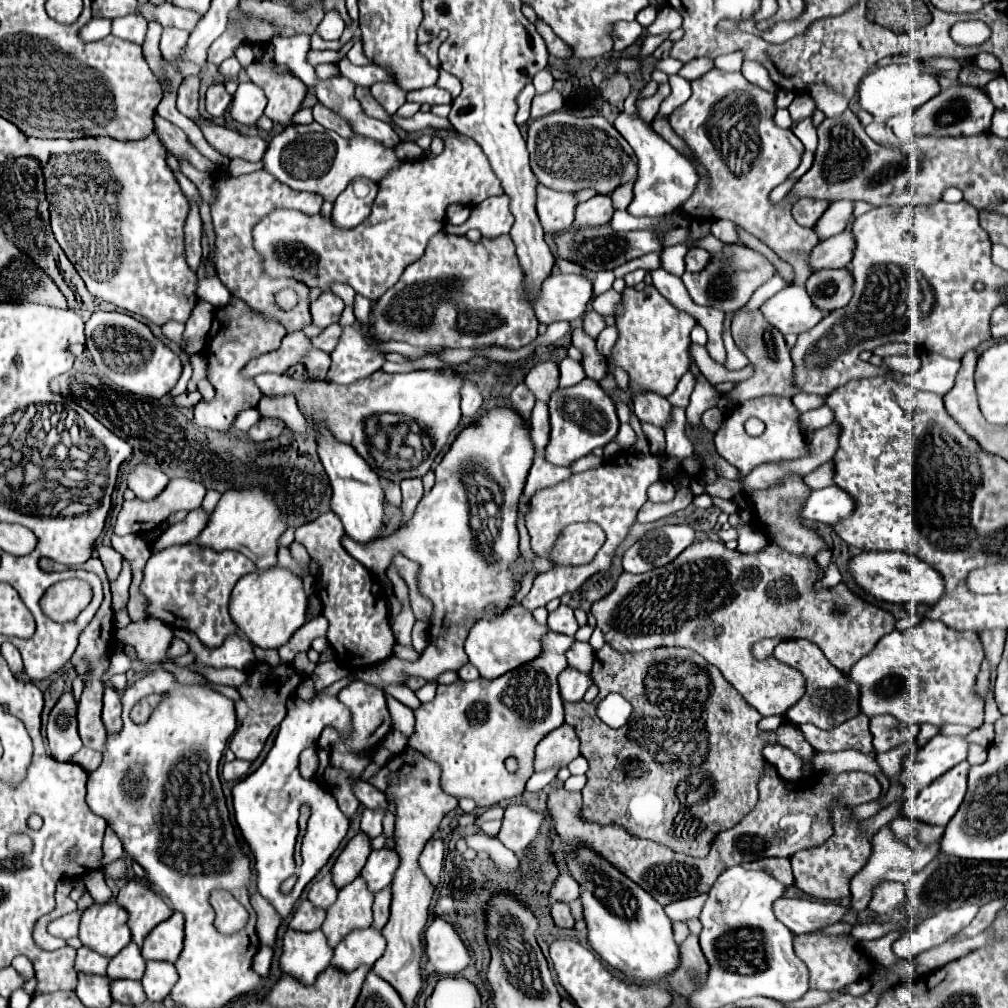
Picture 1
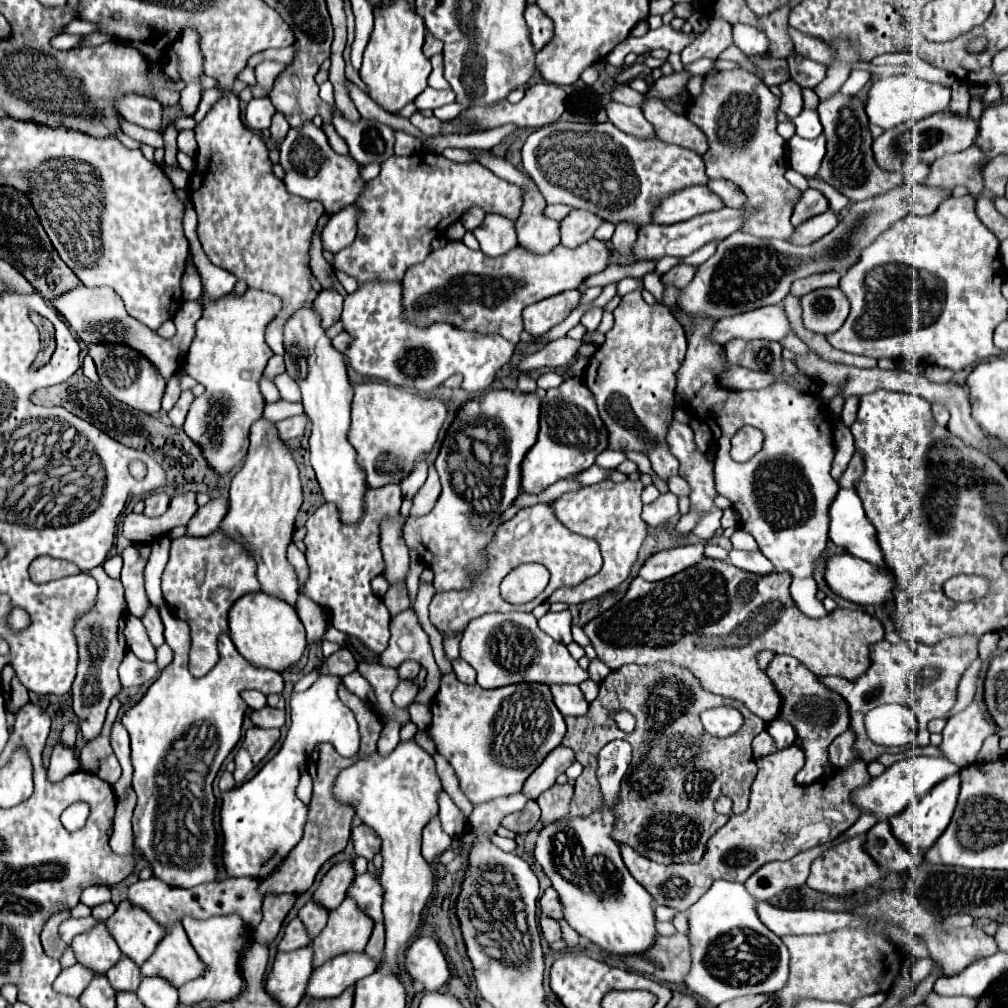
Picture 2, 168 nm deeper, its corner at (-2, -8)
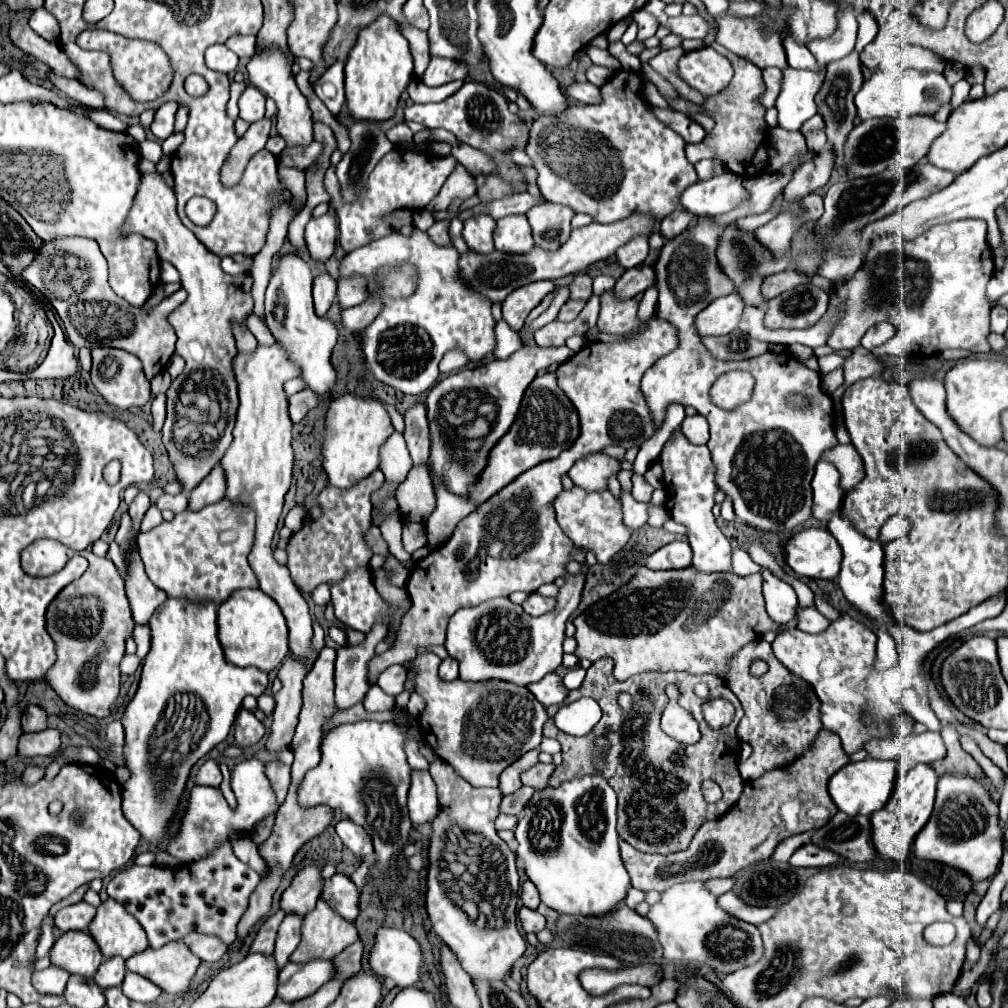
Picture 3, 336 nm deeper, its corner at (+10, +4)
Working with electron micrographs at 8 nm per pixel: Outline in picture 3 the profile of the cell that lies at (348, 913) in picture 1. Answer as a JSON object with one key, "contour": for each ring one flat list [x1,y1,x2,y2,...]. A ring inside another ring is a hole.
{"contour":[[318,900,316,908,304,916,302,942,292,952,292,962,308,962,310,958,334,958,346,946,358,940,354,922,344,920,326,900]]}

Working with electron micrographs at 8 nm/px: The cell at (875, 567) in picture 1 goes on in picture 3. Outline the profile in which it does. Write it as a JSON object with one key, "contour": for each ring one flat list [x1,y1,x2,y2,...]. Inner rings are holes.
{"contour":[[806,528,784,544,788,566,814,580,834,582,840,574,840,544,826,528]]}

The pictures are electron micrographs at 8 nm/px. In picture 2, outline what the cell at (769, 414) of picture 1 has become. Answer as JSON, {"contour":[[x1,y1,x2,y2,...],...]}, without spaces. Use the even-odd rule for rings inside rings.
{"contour":[[678,306,672,310,676,316,682,312,692,320,688,328,688,352,686,360,682,362,680,370,676,372,676,396,682,398,686,408,702,418,718,444,716,450,716,490,718,494,726,496,732,502,732,508,740,514,740,528,754,536,754,540,760,546,760,552,774,564,778,572,788,572,792,576,790,594,798,608,808,614,810,618,824,618,828,612,822,606,822,602,816,598,816,582,812,578,812,570,816,560,820,558,822,550,828,542,828,508,832,500,836,498,836,492,840,486,830,476,830,466,834,460,834,430,832,430,832,412,830,408,818,404,818,398,806,392,796,390,788,382,774,382,772,386,764,390,730,390,724,388,718,380,718,376,726,370,726,362,722,356,722,344,716,344,710,340,710,332,716,324,716,320,708,316,694,316],[742,426,754,426,764,434,764,446,758,454,754,454,748,462,734,462,730,458,730,440]]}

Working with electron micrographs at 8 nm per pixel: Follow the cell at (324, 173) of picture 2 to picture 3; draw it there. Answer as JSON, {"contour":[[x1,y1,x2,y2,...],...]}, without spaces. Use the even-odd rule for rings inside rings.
{"contour":[[264,50,262,54,252,56,252,60,248,64,248,78,250,78,252,86,262,90,266,96,270,96,276,102,276,106,278,106,276,128,278,128,280,138,284,138,286,148,306,148,314,140,312,112,308,108,308,100,298,90,298,86,294,82,294,76,288,68,290,68,290,62,286,60,286,56,280,50,268,50,268,52]]}

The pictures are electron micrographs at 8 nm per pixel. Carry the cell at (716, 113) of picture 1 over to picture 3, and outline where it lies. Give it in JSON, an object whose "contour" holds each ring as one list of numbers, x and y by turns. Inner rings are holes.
{"contour":[[717,42,712,47,724,55,730,64,734,66,734,78,724,88,724,92,718,92,716,96,708,96,702,104,704,112,716,122,712,132,706,134,706,138,698,144,686,146,686,158,696,164,704,158,718,158,724,162,724,166,738,176,756,176,760,174,768,164,768,132,766,132,766,108,760,104,760,96,764,96,764,82,762,82,762,70,756,68,752,62,732,54]]}

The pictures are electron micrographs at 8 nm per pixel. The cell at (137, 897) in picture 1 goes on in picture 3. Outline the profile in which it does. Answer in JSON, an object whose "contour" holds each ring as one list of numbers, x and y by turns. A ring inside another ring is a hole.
{"contour":[[112,898,98,906,88,930,106,958,122,956,126,960,148,948,148,938,140,922]]}

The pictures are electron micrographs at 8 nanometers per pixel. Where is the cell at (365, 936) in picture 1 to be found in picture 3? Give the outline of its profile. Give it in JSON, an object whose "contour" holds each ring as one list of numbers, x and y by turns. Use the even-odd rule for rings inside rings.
{"contour":[[316,958,304,964,288,962,278,976,278,996,282,996,286,1002,302,1000,332,980,336,972,338,968,334,962,324,958]]}

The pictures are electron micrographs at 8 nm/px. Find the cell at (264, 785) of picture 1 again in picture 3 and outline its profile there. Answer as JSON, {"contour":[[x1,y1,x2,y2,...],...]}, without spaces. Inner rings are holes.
{"contour":[[250,758,236,764,236,768,231,772,231,787,238,800,236,808,228,806,220,788,196,786,190,792,190,806,182,818,180,832,176,838,172,838,168,852,184,864,202,860,204,856,208,856,208,852,214,852,220,844,224,844,224,840,230,840,234,834,250,834,260,820,272,816,278,810,278,802,264,770,266,764,258,758]]}

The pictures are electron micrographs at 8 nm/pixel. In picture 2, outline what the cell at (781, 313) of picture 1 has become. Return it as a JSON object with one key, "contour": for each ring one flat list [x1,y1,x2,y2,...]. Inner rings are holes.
{"contour":[[780,304,768,308,756,308,750,312,740,312,720,320,712,332,712,338,720,344,726,344,734,338,742,340,782,340,790,332,786,312]]}

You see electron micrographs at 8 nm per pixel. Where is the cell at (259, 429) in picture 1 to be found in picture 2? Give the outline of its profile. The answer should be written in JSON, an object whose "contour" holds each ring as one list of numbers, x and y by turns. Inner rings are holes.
{"contour":[[292,416,286,418,282,422,278,422,278,432,282,440,290,440,290,438,300,438,304,434,308,418,306,416]]}

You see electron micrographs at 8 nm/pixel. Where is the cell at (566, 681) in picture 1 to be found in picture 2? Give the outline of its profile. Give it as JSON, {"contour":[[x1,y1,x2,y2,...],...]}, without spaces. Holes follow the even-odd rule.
{"contour":[[554,684,550,686,550,690,554,696,554,704,562,716,584,716,588,712,588,702,578,686]]}

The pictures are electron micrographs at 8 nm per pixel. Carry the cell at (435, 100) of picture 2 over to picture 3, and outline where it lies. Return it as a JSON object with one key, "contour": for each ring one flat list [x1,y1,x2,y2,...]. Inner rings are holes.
{"contour":[[432,56,420,82,424,82,426,86,442,86,442,84,448,84,454,80,464,80,464,78,466,78,466,66,464,64,456,64,454,60]]}

